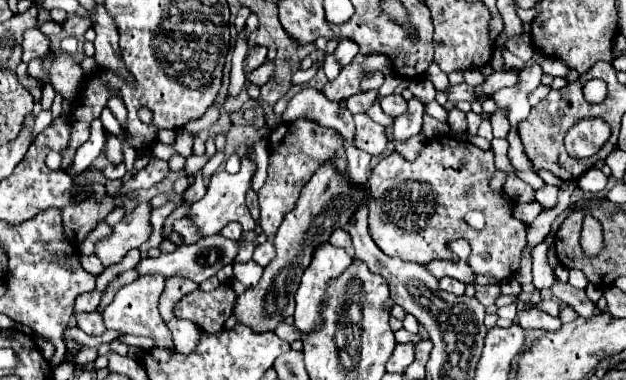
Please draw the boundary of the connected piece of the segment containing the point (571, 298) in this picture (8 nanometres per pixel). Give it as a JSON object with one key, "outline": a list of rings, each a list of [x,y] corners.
{"outline":[[[554,280],[554,284],[552,284],[552,294],[554,294],[560,302],[572,306],[572,310],[574,310],[578,316],[592,316],[592,312],[594,312],[596,308],[596,304],[594,305],[589,300],[584,289],[574,288],[574,286],[570,286],[570,284],[562,284],[562,282],[558,282],[558,280]]]}

